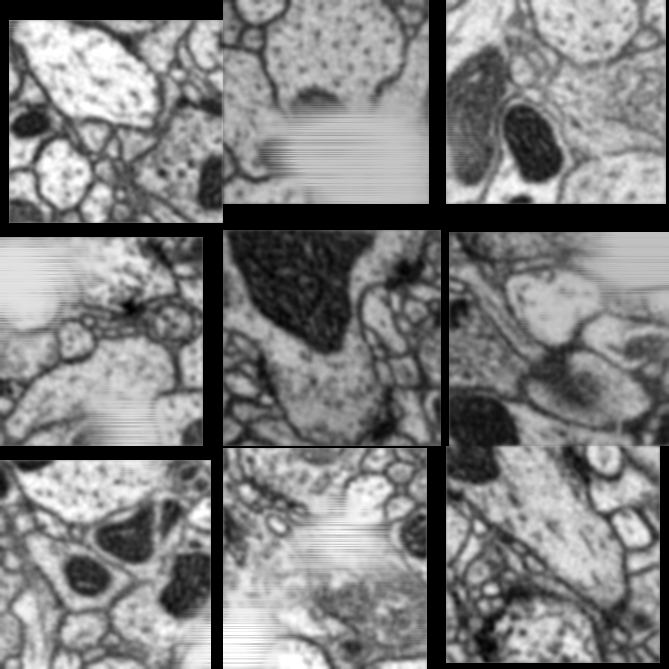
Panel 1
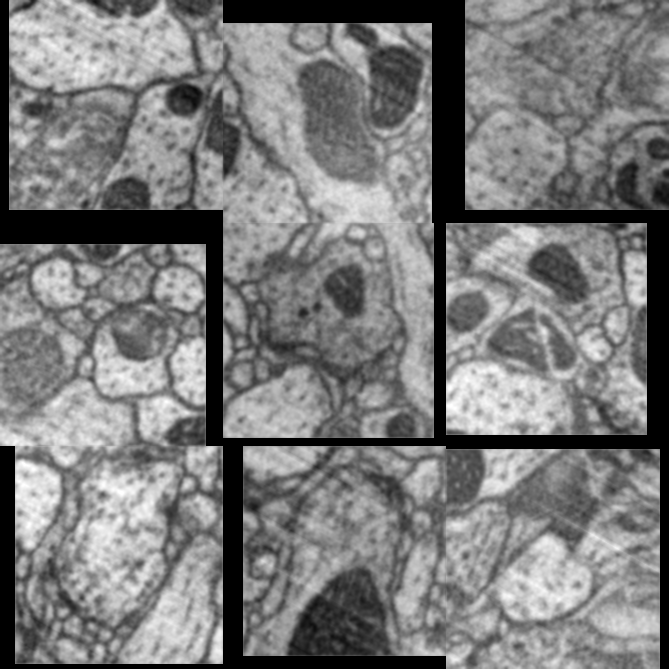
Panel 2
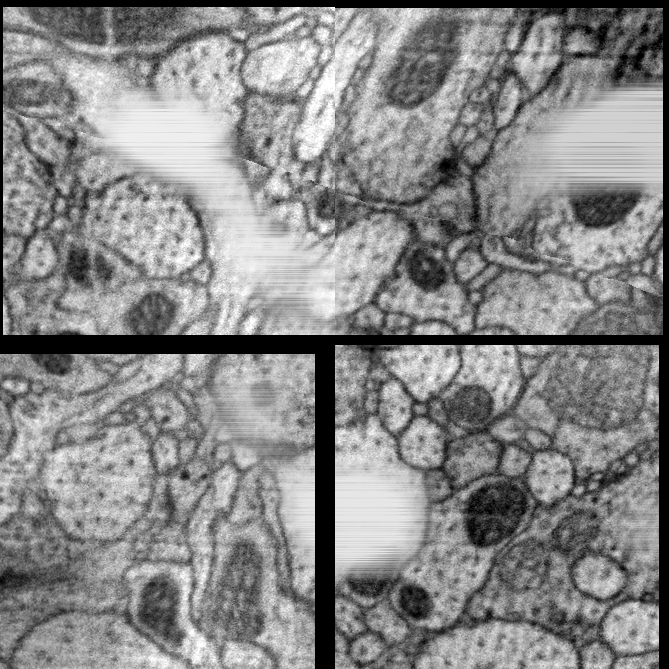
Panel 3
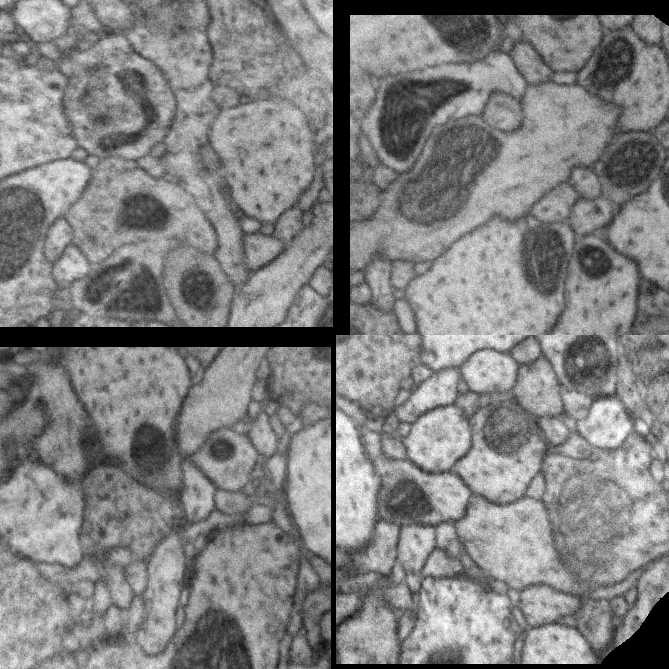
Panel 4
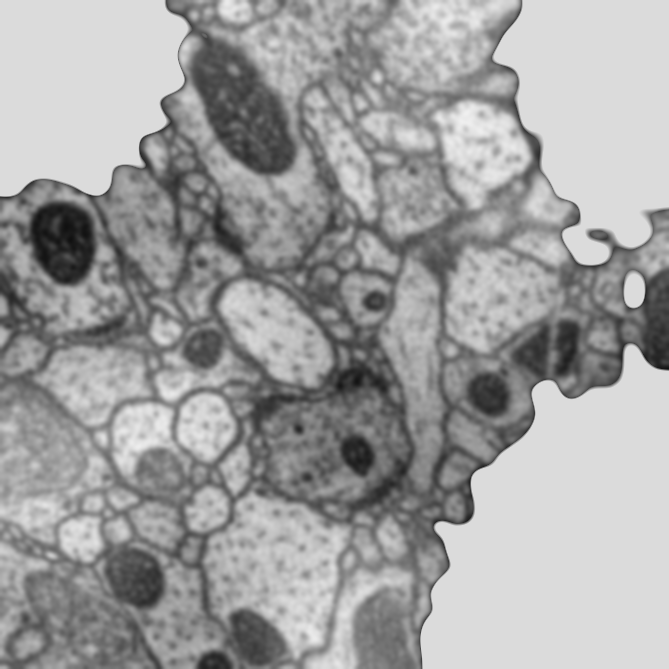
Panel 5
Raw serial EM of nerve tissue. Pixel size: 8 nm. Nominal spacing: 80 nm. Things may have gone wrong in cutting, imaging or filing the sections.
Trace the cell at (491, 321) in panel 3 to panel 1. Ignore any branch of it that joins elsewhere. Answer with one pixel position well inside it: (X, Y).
(123, 375)

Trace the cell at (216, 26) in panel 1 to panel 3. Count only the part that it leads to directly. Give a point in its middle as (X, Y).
(283, 226)

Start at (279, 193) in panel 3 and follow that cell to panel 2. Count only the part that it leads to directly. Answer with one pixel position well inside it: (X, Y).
(424, 479)

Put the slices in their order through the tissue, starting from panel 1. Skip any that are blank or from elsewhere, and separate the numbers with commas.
1, 2, 4, 5, 3

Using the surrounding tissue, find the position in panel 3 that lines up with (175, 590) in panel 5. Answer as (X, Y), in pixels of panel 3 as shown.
(452, 522)

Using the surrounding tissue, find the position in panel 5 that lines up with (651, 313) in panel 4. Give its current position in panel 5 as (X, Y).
(140, 659)

